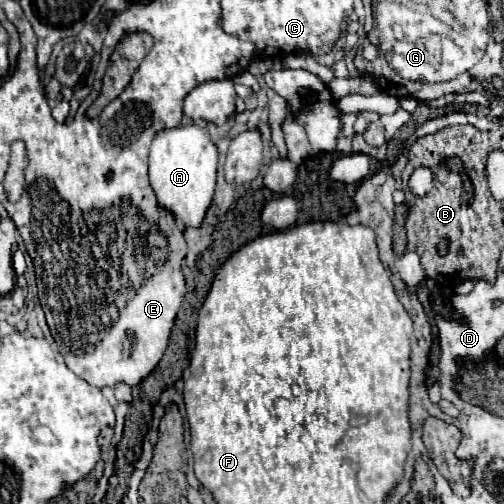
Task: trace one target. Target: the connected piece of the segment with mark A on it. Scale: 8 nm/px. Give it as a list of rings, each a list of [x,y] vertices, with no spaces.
[[[205,123],[179,125],[157,133],[149,153],[149,181],[159,205],[169,209],[185,227],[199,227],[211,205],[217,179],[217,147]]]

